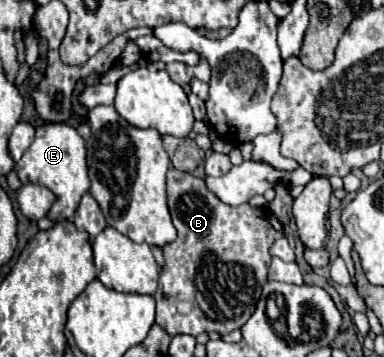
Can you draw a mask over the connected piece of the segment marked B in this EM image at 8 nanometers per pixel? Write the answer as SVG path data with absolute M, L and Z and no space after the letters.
M173 166L167 172L167 202L179 236L173 244L163 248L165 268L161 270L159 288L155 292L157 324L165 328L169 336L197 336L201 332L217 332L223 336L241 328L255 312L271 264L269 248L277 238L283 236L283 226L267 208L263 212L263 208L253 208L249 204L229 206L217 200L217 196L205 188L203 178L195 178L187 172L175 170Z

